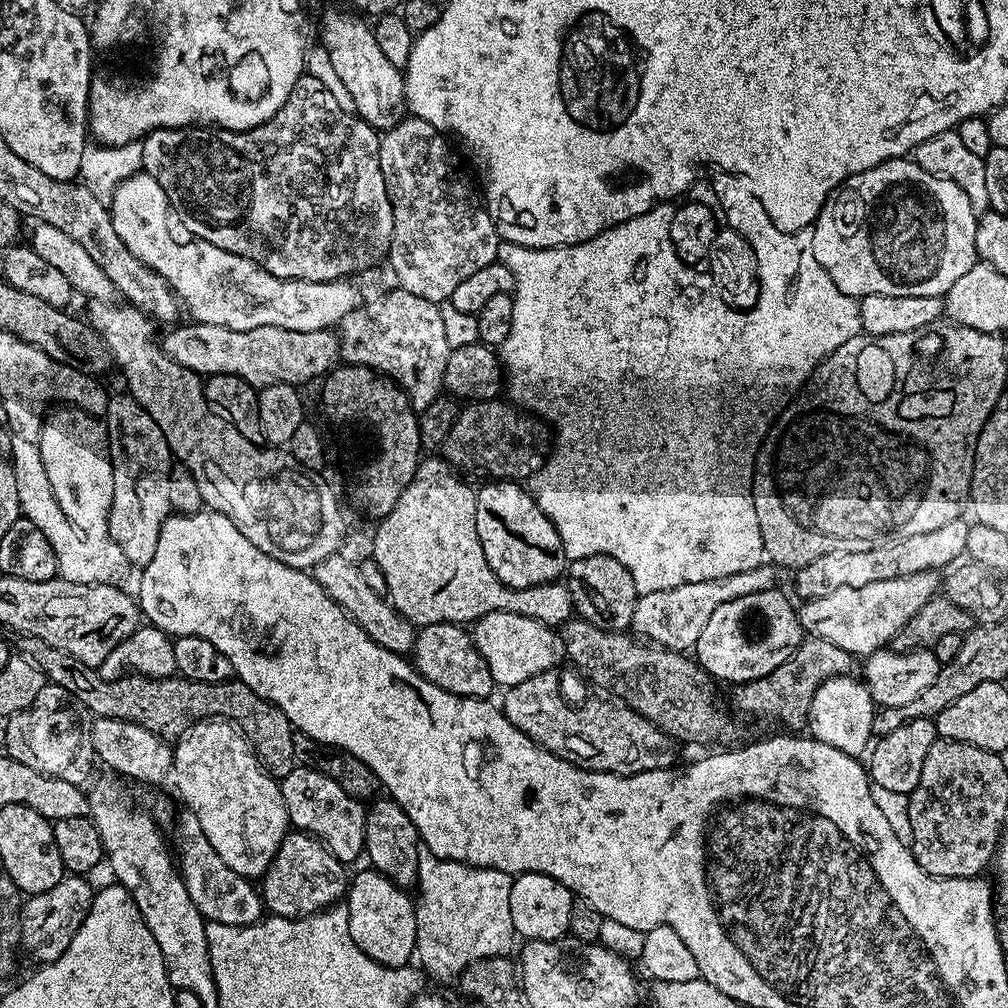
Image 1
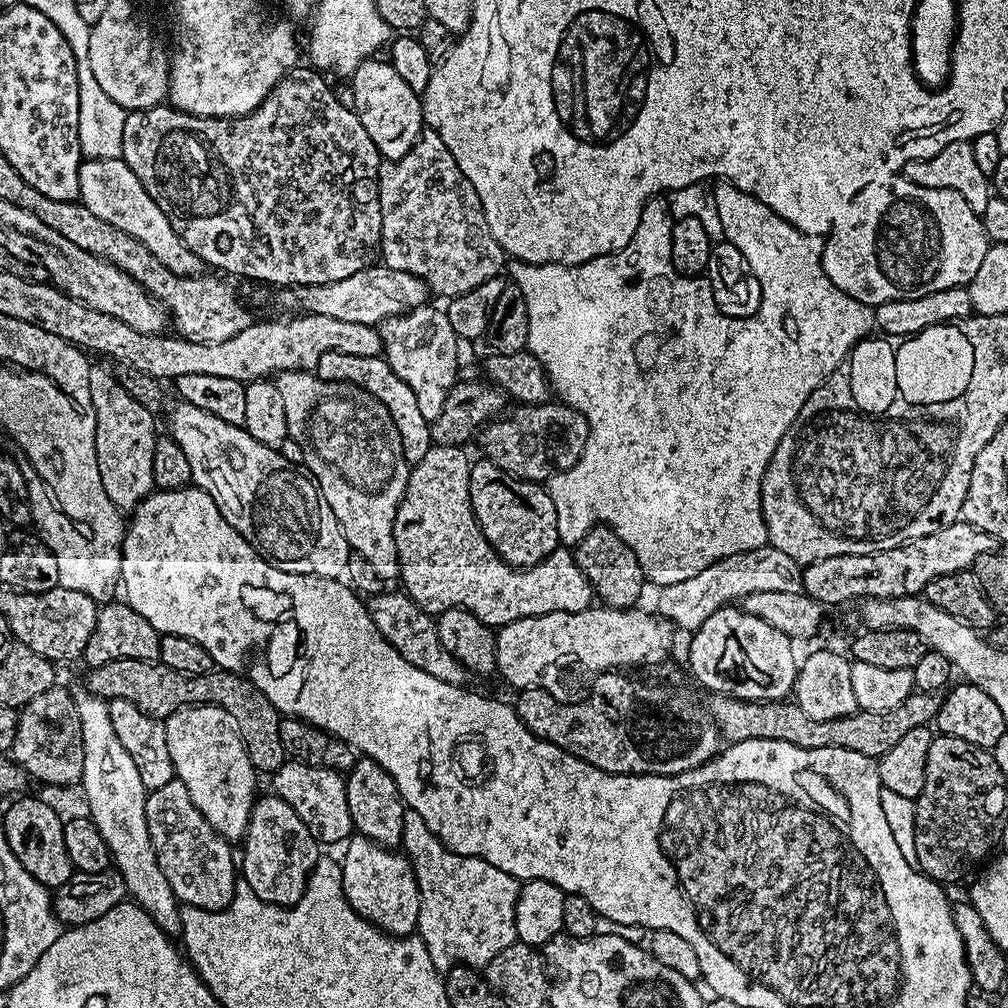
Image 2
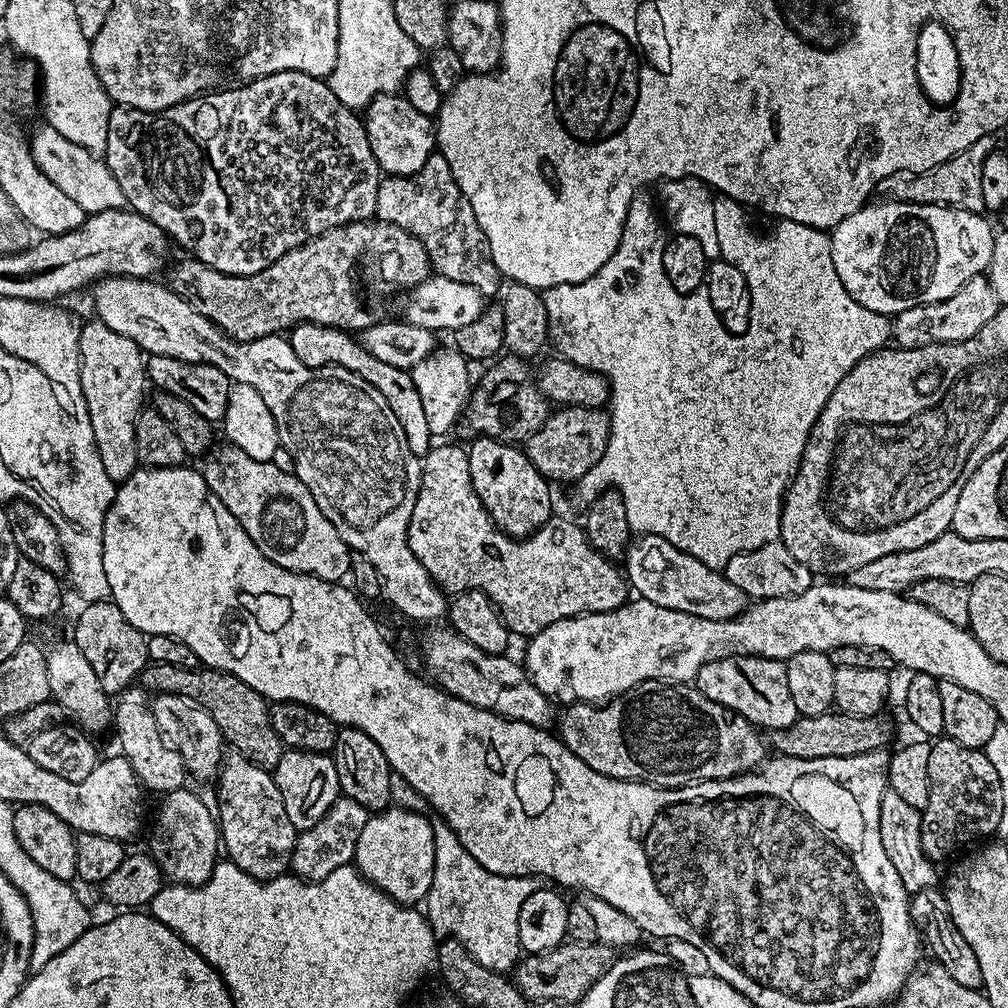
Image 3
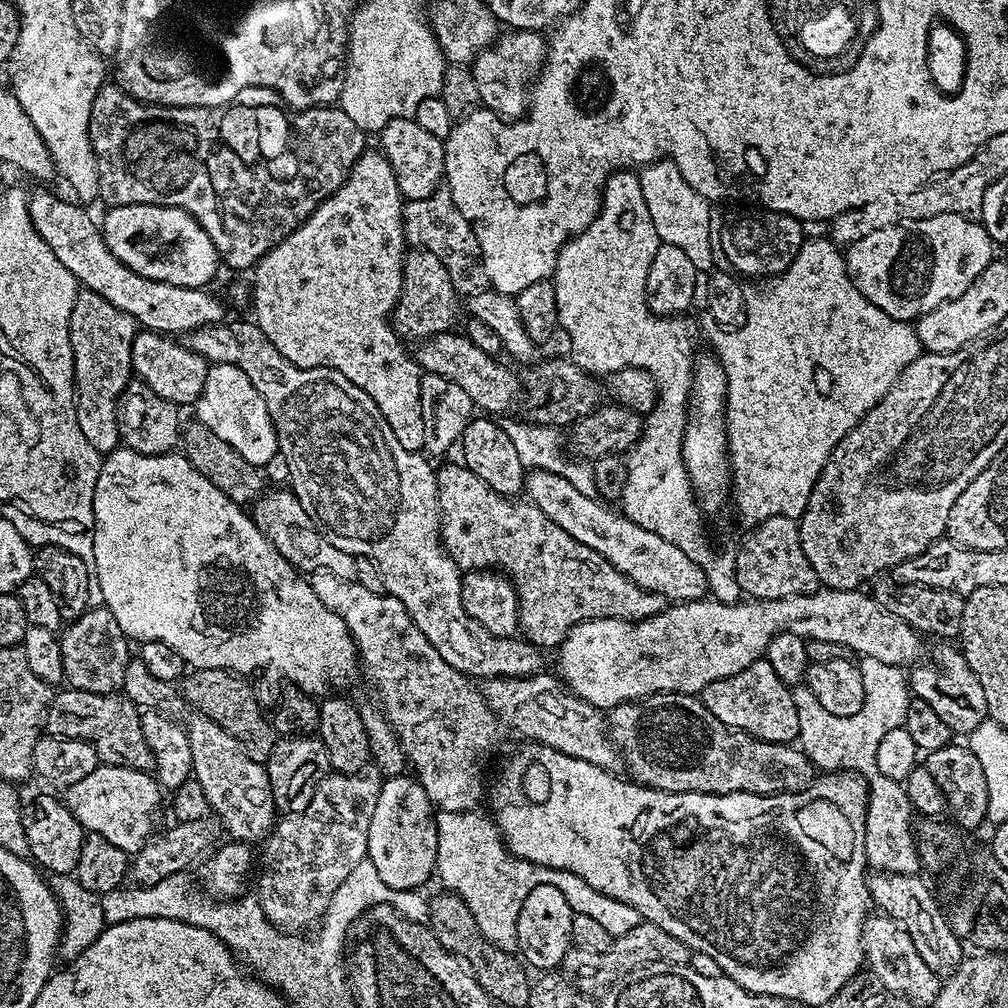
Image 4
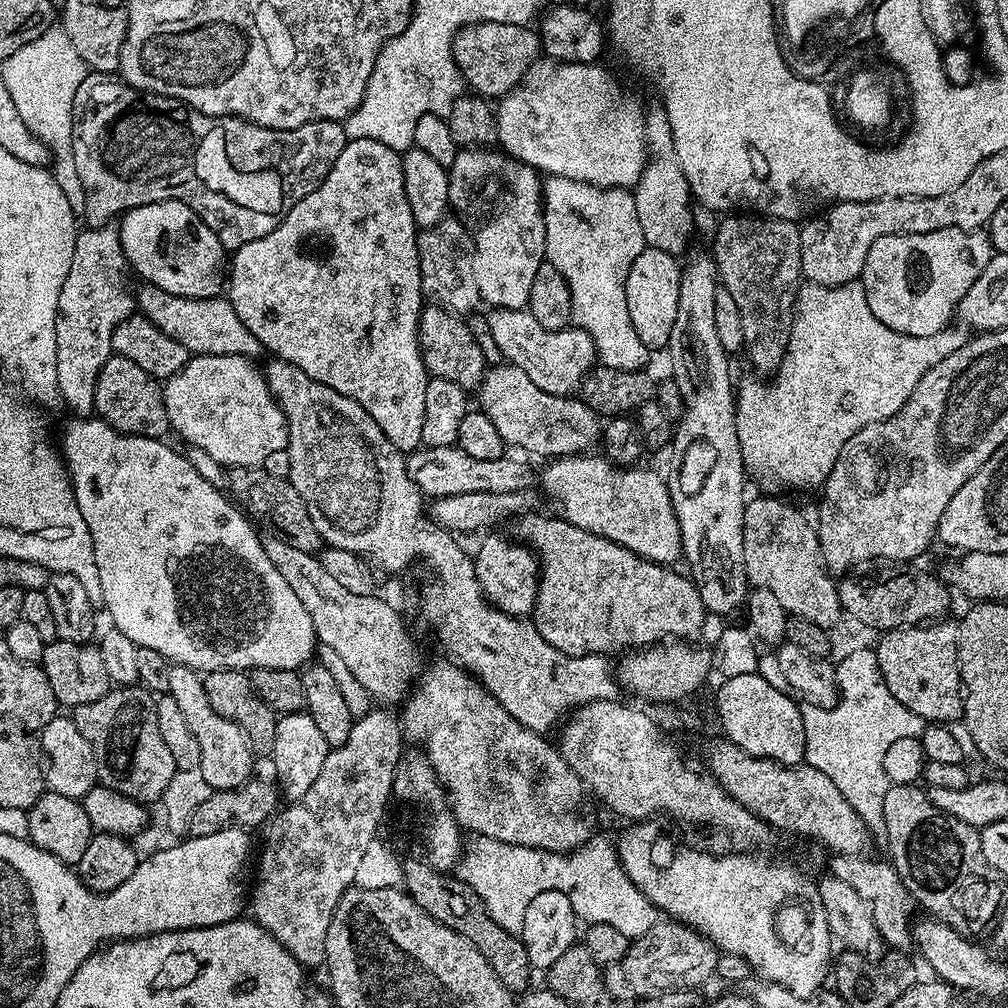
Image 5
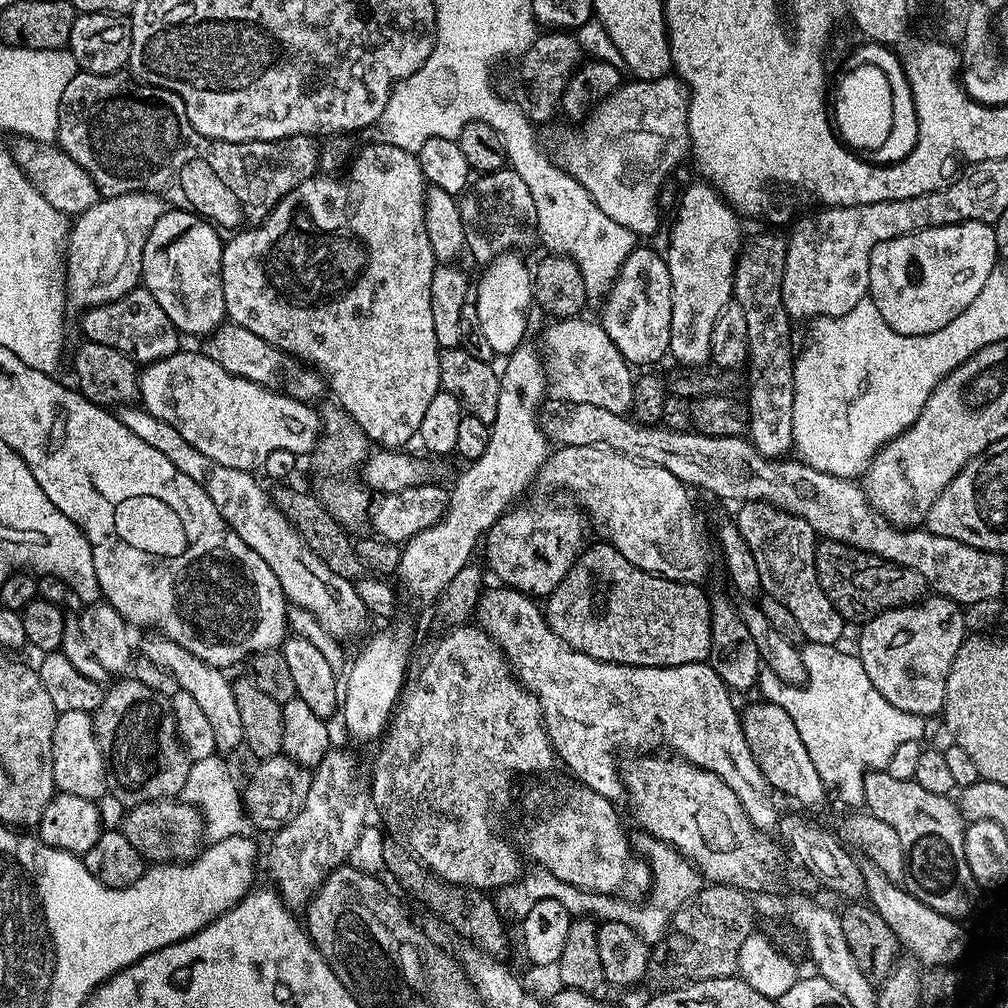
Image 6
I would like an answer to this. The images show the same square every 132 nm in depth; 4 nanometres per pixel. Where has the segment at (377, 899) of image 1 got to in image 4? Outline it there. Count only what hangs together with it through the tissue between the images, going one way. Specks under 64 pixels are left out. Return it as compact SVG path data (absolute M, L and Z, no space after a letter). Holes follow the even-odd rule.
M415 775L390 776L381 783L378 803L374 806L374 818L370 818L367 859L374 862L382 882L394 890L423 889L428 879L433 879L438 854L438 834L436 833L436 812Z

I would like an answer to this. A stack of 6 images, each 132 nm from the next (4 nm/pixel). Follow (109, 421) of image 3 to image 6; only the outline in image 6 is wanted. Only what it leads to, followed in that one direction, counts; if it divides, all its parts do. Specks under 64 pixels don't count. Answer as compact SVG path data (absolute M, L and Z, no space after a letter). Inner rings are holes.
M121 192L108 194L97 199L90 210L80 213L71 221L66 241L66 260L68 256L68 280L66 276L66 300L79 310L100 308L113 300L130 294L142 284L142 254L146 238L154 222L166 210L163 199L155 192Z

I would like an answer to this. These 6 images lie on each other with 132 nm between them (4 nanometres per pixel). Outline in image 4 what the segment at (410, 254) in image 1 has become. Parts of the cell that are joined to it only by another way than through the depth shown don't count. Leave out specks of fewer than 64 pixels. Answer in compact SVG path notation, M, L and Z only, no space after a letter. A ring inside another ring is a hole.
M447 186L437 188L434 194L430 194L430 198L418 198L405 203L404 239L413 249L434 254L434 258L446 266L446 274L450 274L450 282L456 293L469 297L485 291L488 275L480 256L478 238L462 210L454 206L454 198Z

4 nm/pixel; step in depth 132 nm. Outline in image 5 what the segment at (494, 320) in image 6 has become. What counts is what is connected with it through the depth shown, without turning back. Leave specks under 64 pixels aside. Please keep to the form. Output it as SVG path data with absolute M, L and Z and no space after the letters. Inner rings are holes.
M484 146L474 148L460 148L456 153L451 168L448 169L448 203L453 209L464 212L467 208L472 208L472 212L476 216L484 215L484 225L480 229L475 229L474 243L476 246L476 257L474 258L474 274L478 278L478 290L480 291L480 299L485 305L492 308L515 308L517 310L527 309L528 299L530 298L530 286L534 283L534 274L538 274L538 266L545 263L544 239L546 238L546 230L544 229L544 194L542 191L542 176L535 168L524 164L520 160L513 160L511 156L500 150L489 150Z

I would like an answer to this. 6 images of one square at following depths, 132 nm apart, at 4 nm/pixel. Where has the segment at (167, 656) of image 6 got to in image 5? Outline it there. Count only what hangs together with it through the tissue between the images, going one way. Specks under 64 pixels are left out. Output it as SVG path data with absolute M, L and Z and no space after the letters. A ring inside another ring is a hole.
M172 664L170 670L170 695L178 702L186 726L190 726L190 734L194 734L198 746L202 749L200 770L213 790L222 788L241 788L253 779L252 759L254 753L246 734L230 718L222 718L214 706L210 706L210 698L206 698L204 676L195 668L187 668L184 664Z

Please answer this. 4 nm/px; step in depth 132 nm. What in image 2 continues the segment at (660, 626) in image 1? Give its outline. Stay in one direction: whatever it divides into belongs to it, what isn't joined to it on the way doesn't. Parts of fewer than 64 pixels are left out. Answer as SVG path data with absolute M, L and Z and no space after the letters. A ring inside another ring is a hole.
M771 546L739 552L730 558L722 558L714 566L706 566L702 574L694 574L694 578L686 578L686 582L674 582L670 586L660 588L660 597L657 598L656 604L660 607L658 612L663 619L677 629L685 628L685 633L691 634L719 608L727 608L733 602L743 601L744 597L764 590L782 594L803 592L802 565L794 562L790 554L782 554L782 550Z

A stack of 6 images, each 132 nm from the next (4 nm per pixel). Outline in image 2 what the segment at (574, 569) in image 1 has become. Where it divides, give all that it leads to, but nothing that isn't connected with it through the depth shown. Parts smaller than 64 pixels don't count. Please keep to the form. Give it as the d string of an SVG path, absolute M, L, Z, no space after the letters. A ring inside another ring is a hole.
M597 526L574 545L576 564L586 574L595 599L606 608L634 608L641 602L640 595L646 589L646 581L642 574L642 566L634 555L634 550L618 538L613 528Z

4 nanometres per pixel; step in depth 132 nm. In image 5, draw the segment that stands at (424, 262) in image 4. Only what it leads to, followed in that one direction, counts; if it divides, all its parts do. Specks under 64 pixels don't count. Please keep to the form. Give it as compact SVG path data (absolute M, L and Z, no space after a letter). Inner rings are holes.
M429 303L420 309L420 353L424 368L432 378L446 378L465 390L479 389L484 381L486 361L474 334L470 334L467 323L439 304Z

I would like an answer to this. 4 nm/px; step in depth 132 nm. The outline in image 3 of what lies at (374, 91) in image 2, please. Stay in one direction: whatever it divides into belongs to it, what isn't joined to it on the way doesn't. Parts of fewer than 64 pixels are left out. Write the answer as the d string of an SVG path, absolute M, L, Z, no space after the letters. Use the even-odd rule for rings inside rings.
M403 94L375 96L368 104L363 122L381 173L390 176L414 174L426 166L426 158L433 156L437 147L433 121L426 114L418 114Z

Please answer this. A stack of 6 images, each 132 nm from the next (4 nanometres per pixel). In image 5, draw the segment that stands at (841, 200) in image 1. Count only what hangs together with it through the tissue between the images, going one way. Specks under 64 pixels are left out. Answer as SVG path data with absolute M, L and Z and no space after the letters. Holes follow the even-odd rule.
M947 228L926 234L883 236L874 242L874 246L870 246L864 271L860 273L858 280L864 285L866 302L870 310L874 310L874 318L878 318L878 322L890 326L892 332L906 334L917 340L927 340L934 334L945 331L953 323L958 302L962 302L966 290L974 286L978 274L986 270L993 255L992 241L980 230Z

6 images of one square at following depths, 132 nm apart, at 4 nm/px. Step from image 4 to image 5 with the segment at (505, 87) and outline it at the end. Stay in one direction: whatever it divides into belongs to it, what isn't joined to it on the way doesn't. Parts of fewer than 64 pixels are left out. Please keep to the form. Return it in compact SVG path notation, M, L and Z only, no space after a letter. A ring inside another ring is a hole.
M537 59L520 87L511 88L495 105L499 147L513 160L529 164L541 174L586 182L595 188L631 189L635 186L648 161L647 142L644 140L645 105L634 93L627 92L601 64Z

